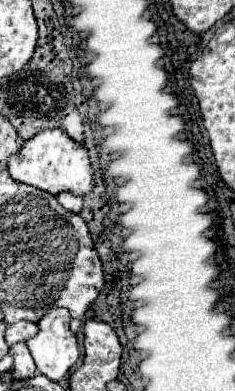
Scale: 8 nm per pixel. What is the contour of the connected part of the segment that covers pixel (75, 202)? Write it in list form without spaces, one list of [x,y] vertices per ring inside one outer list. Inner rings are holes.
[[[61,193],[61,195],[57,195],[57,201],[61,203],[61,207],[65,207],[67,211],[73,211],[73,213],[79,213],[81,205],[83,205],[83,199],[73,193]]]

